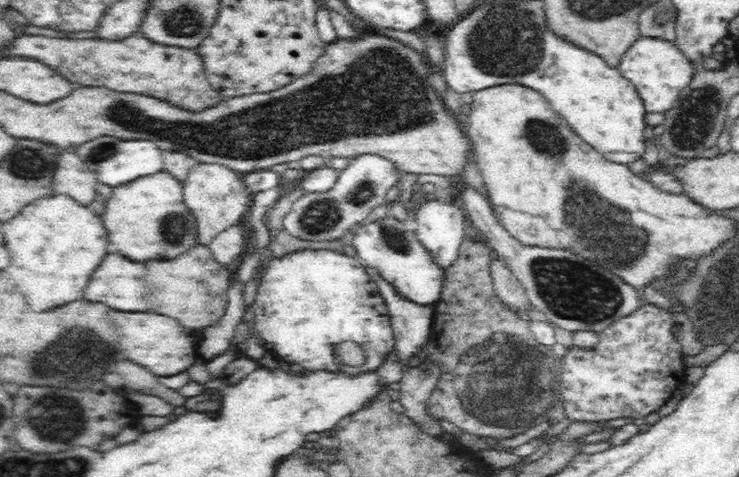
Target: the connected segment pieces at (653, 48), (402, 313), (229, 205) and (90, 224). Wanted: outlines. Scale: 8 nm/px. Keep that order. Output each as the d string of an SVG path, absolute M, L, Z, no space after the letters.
M640 37L623 55L617 69L628 79L638 91L638 98L642 101L645 114L672 110L682 90L692 80L696 70L690 66L682 52L672 43L664 40Z
M365 268L366 273L376 283L376 288L384 299L392 327L395 348L405 362L428 342L434 318L435 304L418 304L402 296L376 268Z
M216 164L196 165L182 183L183 203L194 216L195 244L208 247L225 230L247 216L252 196L241 174Z
M70 196L36 200L2 228L12 262L24 268L42 264L42 270L46 266L50 272L50 290L44 290L46 296L40 296L38 302L30 302L42 312L78 300L90 276L108 254L108 232L102 224L102 218L92 208L78 204Z

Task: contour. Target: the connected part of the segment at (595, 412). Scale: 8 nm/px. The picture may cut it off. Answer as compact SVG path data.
M642 306L630 320L618 320L612 328L598 334L600 344L594 350L580 350L569 344L569 353L566 353L562 363L562 394L565 414L571 421L610 421L613 418L631 417L643 418L650 412L658 411L674 394L674 391L683 384L685 367L681 344L674 341L670 326L672 314L666 314L665 309L654 306Z

